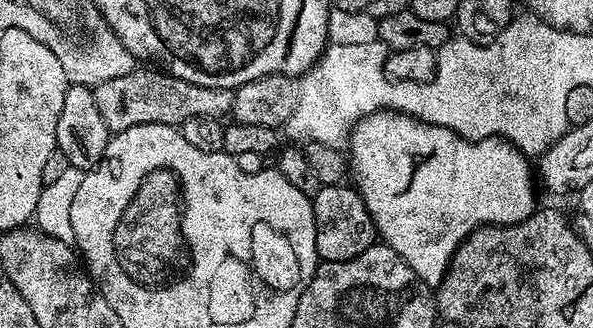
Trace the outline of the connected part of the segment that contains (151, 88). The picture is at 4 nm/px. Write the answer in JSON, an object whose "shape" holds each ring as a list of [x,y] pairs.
{"shape":[[[134,68],[131,72],[127,72],[127,76],[119,76],[116,80],[103,80],[103,84],[92,87],[95,104],[99,108],[99,113],[103,115],[103,120],[107,123],[110,132],[135,128],[143,124],[163,124],[180,128],[187,120],[191,120],[191,116],[211,116],[224,119],[232,111],[233,91],[227,88],[207,88],[203,84],[191,84],[164,69],[153,69],[157,70]]]}

